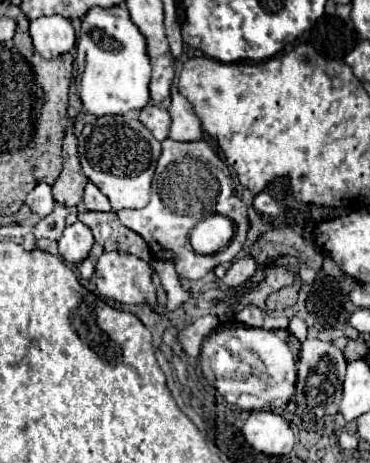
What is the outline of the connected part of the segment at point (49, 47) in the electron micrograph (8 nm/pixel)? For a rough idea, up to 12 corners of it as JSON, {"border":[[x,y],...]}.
{"border":[[64,16],[30,22],[34,50],[58,58],[76,46],[76,32]]}

